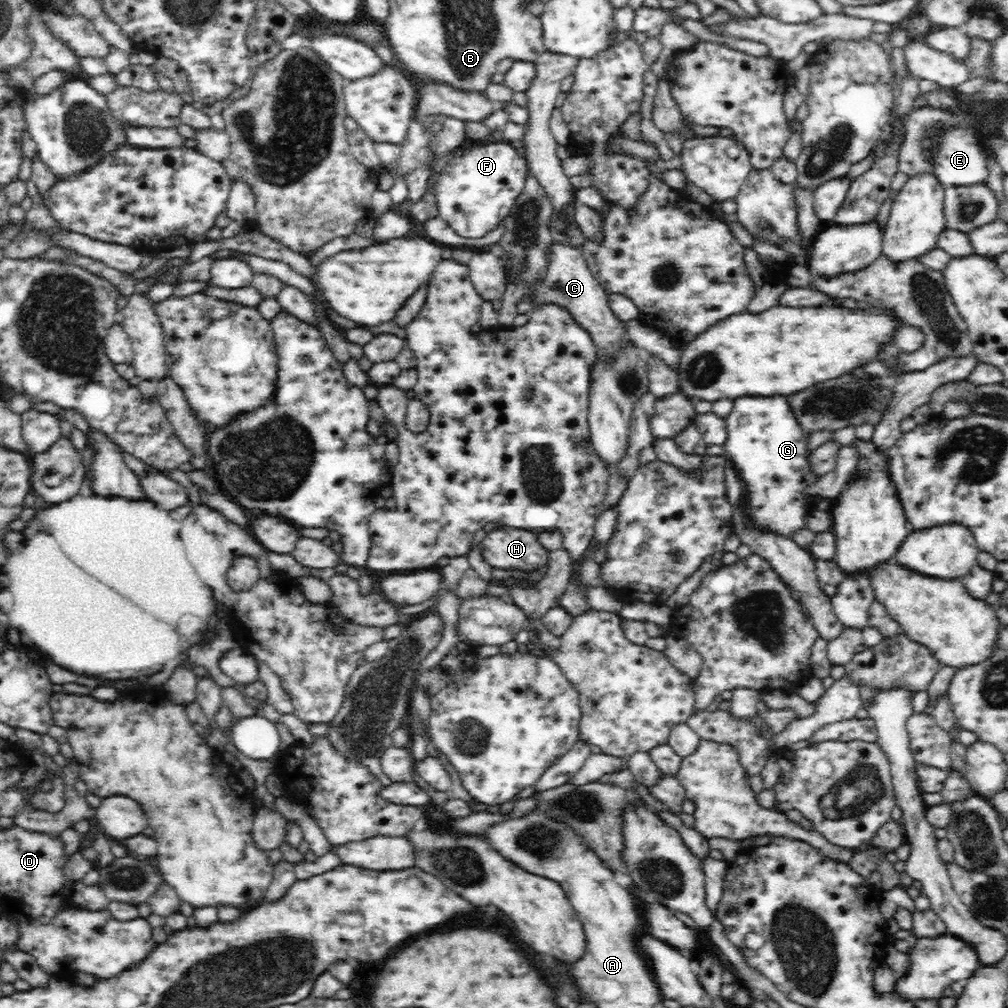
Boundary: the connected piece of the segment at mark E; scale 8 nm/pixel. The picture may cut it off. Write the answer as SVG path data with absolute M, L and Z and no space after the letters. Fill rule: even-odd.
M946 128L944 132L940 132L932 165L934 165L933 174L946 187L968 187L974 184L985 184L988 180L988 161L982 144L975 136L975 132L963 128Z

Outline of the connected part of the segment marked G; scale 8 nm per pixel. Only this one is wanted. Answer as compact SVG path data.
M787 395L744 396L734 399L733 408L725 417L727 436L723 443L725 456L737 472L739 482L745 486L745 495L739 502L747 520L745 524L757 532L771 532L788 539L796 534L796 530L806 528L809 516L812 516L806 490L821 477L814 473L810 461L813 449L813 446L810 446L811 432L805 432L796 414L797 411L788 402Z

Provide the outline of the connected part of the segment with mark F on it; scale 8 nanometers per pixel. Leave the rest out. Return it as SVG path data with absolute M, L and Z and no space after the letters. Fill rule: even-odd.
M465 141L459 147L433 158L433 165L428 173L427 188L435 196L438 215L455 230L456 234L465 238L480 238L494 230L510 212L511 206L515 204L516 197L524 186L526 173L526 159L512 144L501 141L482 146L481 143L468 144Z

